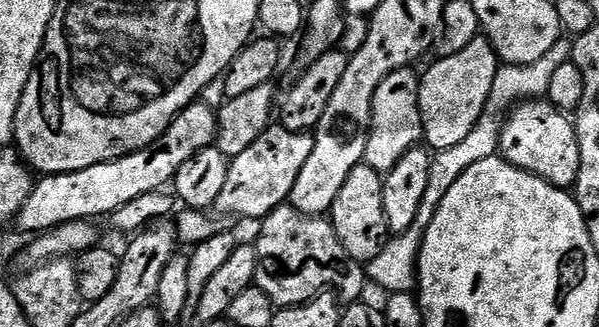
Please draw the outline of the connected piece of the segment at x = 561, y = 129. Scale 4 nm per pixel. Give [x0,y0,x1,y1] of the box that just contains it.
[499,99,581,189]

